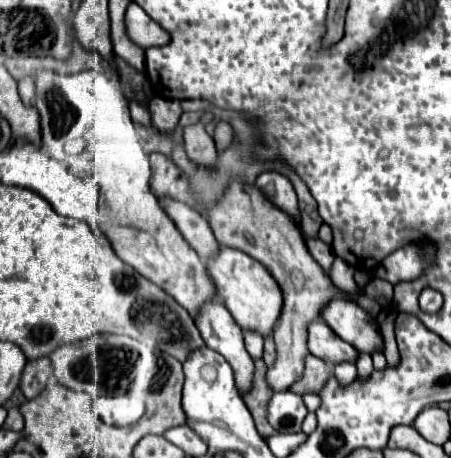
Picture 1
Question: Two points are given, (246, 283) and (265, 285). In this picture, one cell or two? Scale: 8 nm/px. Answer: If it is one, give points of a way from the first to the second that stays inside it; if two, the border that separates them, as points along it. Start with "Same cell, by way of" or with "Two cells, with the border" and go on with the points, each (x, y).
Same cell, by way of (256, 288)

